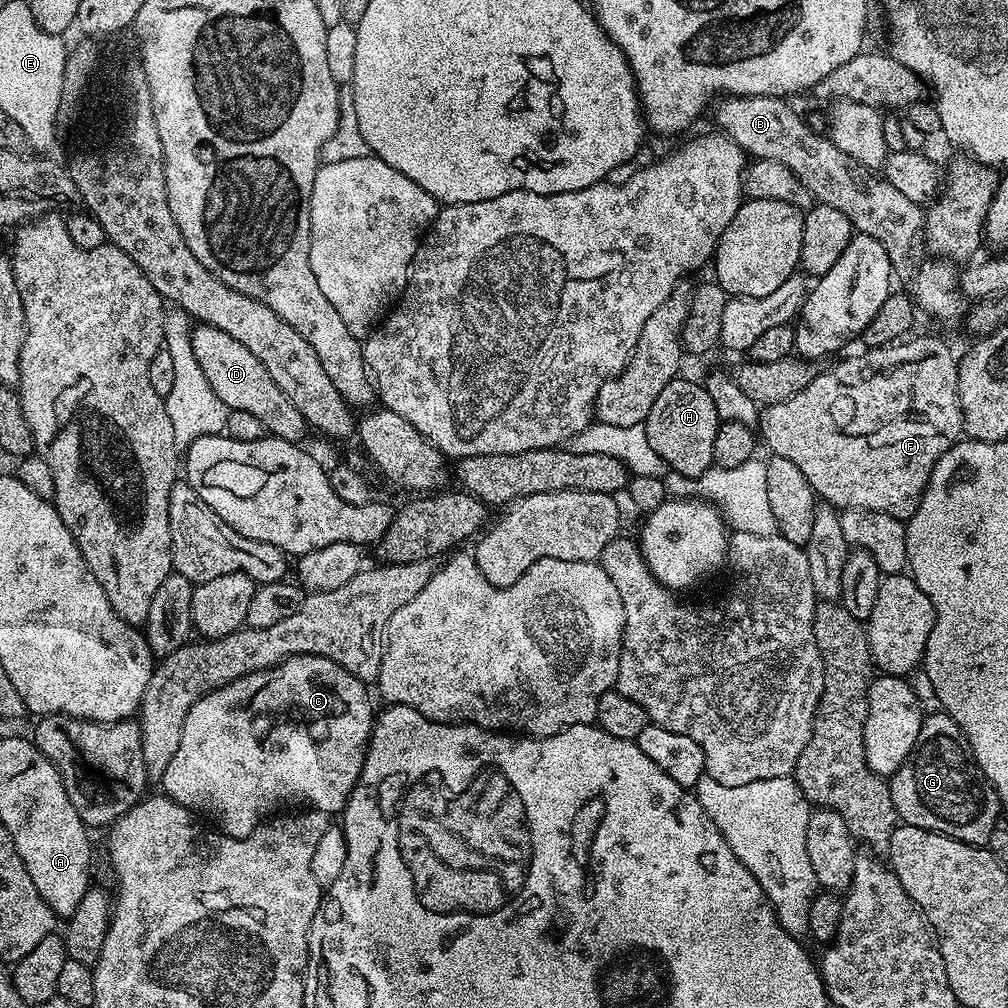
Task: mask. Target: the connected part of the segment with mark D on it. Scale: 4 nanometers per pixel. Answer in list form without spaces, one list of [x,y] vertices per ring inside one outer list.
[[[197,323],[191,329],[190,339],[192,353],[202,374],[206,374],[206,380],[210,382],[214,394],[222,398],[229,410],[246,410],[255,414],[261,420],[265,433],[280,440],[288,440],[291,444],[303,441],[303,436],[310,432],[310,425],[304,420],[298,406],[294,406],[294,402],[290,402],[290,398],[278,388],[278,382],[274,382],[270,370],[250,350],[246,350],[242,342],[230,338],[230,334],[214,326],[202,323]]]

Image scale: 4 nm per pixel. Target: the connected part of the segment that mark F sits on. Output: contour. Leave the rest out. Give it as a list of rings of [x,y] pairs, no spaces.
[[[926,336],[910,341],[889,344],[887,348],[868,348],[861,356],[852,356],[849,360],[834,365],[829,372],[821,371],[812,379],[810,386],[806,386],[806,390],[798,390],[798,394],[794,394],[794,398],[786,398],[786,402],[769,404],[763,409],[758,432],[763,443],[764,440],[768,443],[769,453],[778,454],[782,458],[790,458],[790,462],[794,462],[794,466],[798,466],[798,470],[802,470],[802,474],[806,474],[817,497],[831,502],[837,509],[865,508],[871,512],[885,512],[905,522],[911,520],[912,515],[918,510],[925,490],[928,489],[928,479],[932,476],[938,458],[946,450],[955,446],[957,440],[961,439],[963,432],[960,431],[965,431],[964,415],[960,409],[960,399],[958,398],[960,365],[957,353],[952,353],[951,346],[936,336]]]

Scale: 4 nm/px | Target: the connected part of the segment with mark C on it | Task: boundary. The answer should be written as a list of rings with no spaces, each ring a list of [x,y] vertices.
[[[291,656],[280,664],[275,664],[273,668],[267,668],[261,672],[247,672],[245,676],[230,682],[225,688],[214,689],[198,702],[194,702],[194,706],[190,706],[190,710],[186,714],[182,726],[182,742],[178,742],[178,750],[174,753],[174,758],[170,758],[170,766],[166,766],[162,777],[163,795],[178,802],[193,814],[199,814],[201,817],[209,816],[213,820],[211,823],[219,831],[223,832],[225,836],[233,836],[236,840],[250,835],[265,818],[287,809],[284,808],[287,804],[307,806],[309,809],[329,814],[339,813],[347,804],[349,794],[356,788],[368,750],[368,741],[372,738],[374,712],[372,716],[372,704],[368,701],[368,692],[364,688],[367,688],[365,681],[350,674],[343,664],[334,662],[330,658]]]

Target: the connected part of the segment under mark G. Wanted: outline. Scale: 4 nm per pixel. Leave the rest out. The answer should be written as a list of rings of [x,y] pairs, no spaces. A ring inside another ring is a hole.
[[[936,710],[933,716],[932,713],[925,715],[916,749],[912,751],[906,763],[891,776],[890,787],[897,817],[910,826],[941,832],[943,836],[977,846],[987,845],[990,834],[998,826],[999,820],[996,819],[1002,811],[1000,796],[995,786],[986,778],[984,771],[976,765],[966,734],[954,722],[954,718],[943,711]]]

